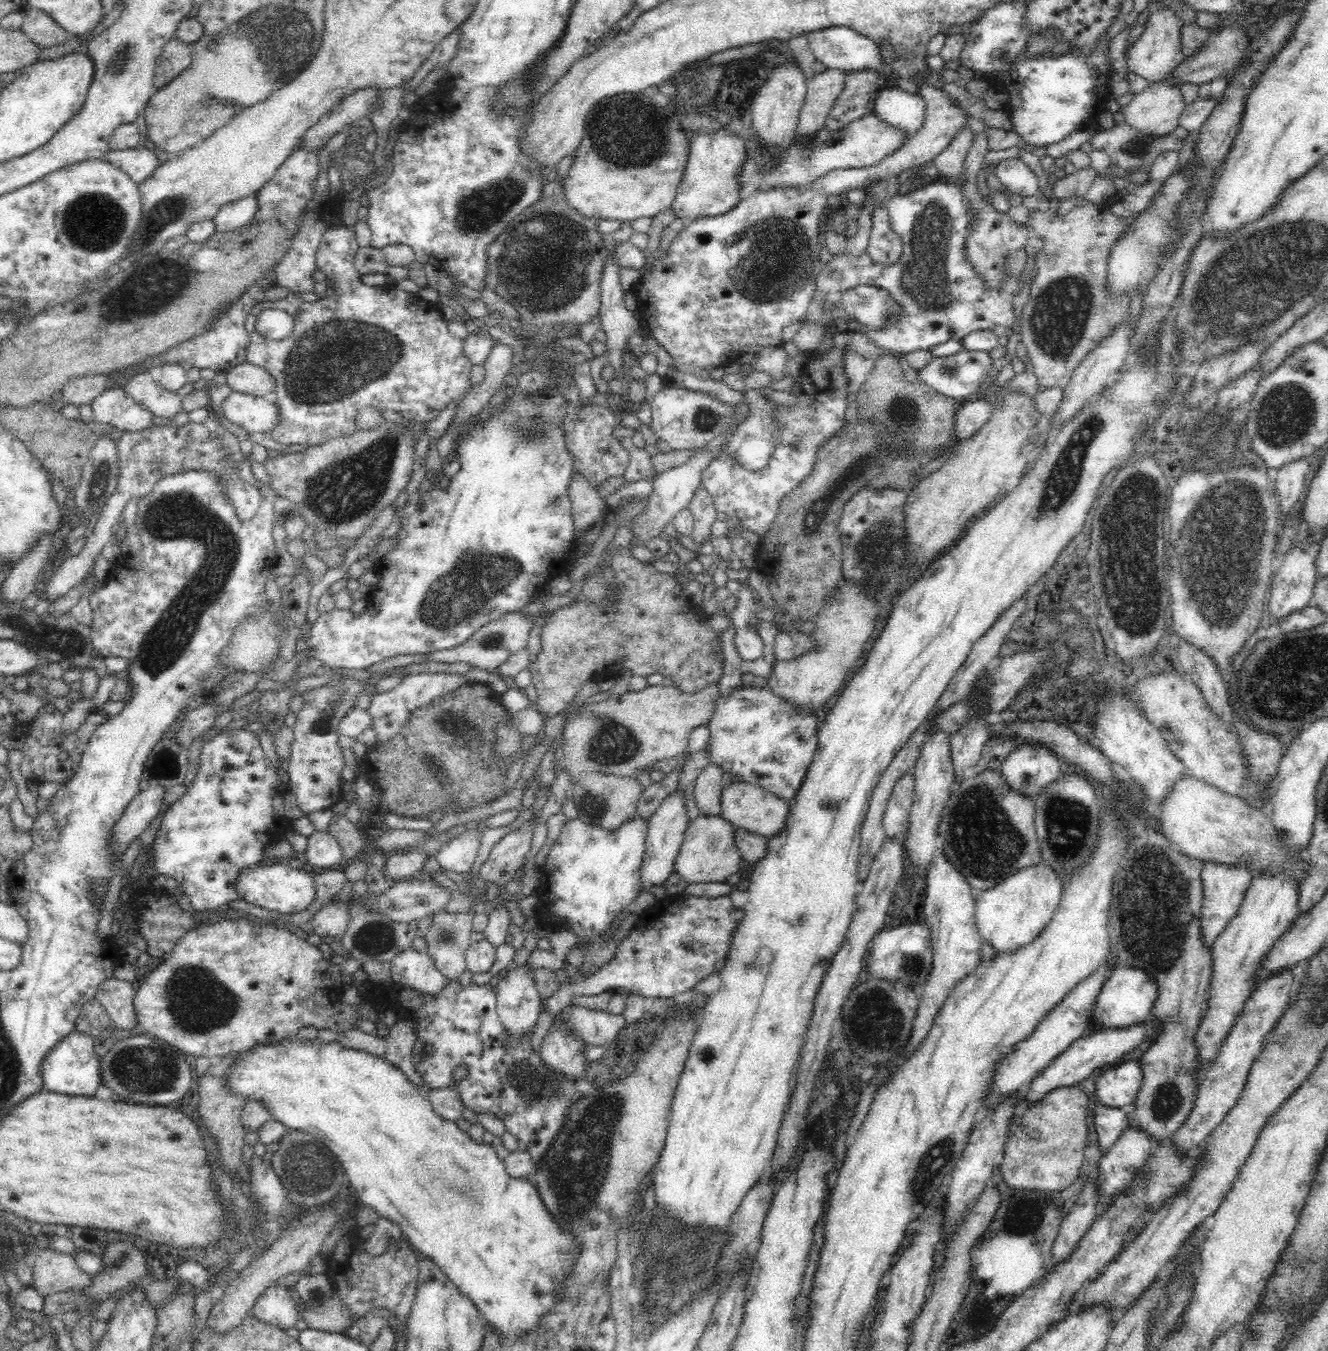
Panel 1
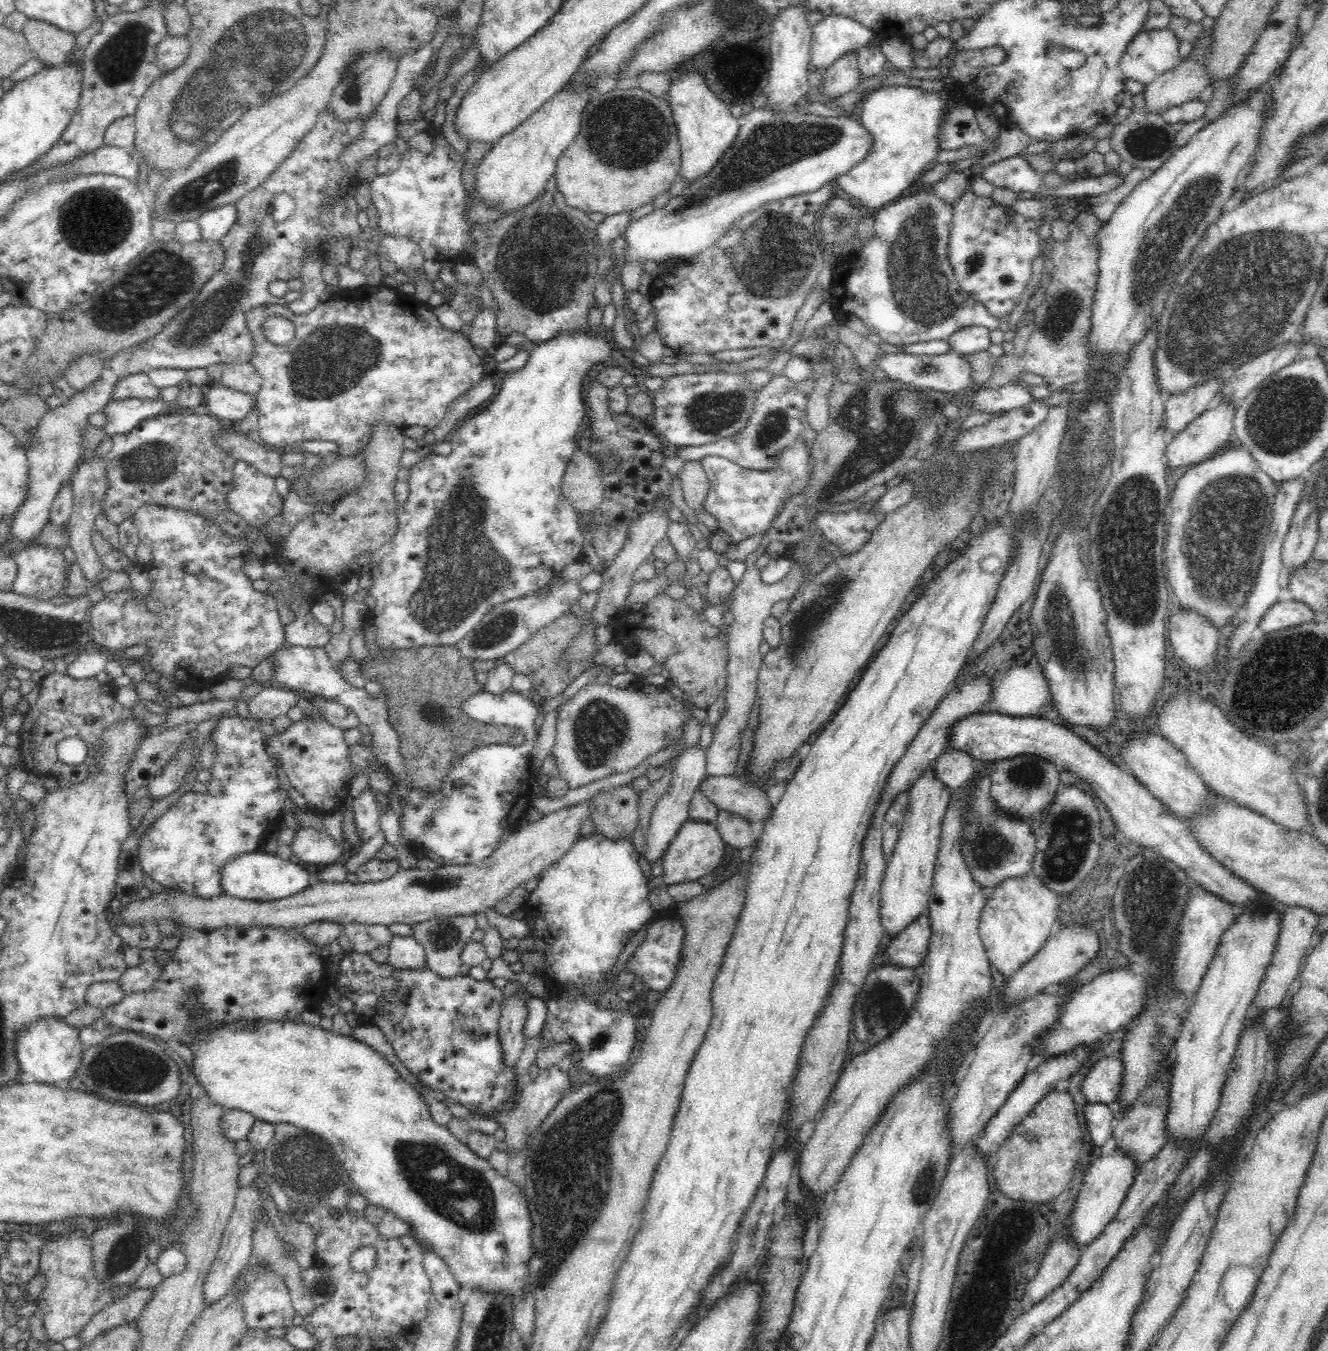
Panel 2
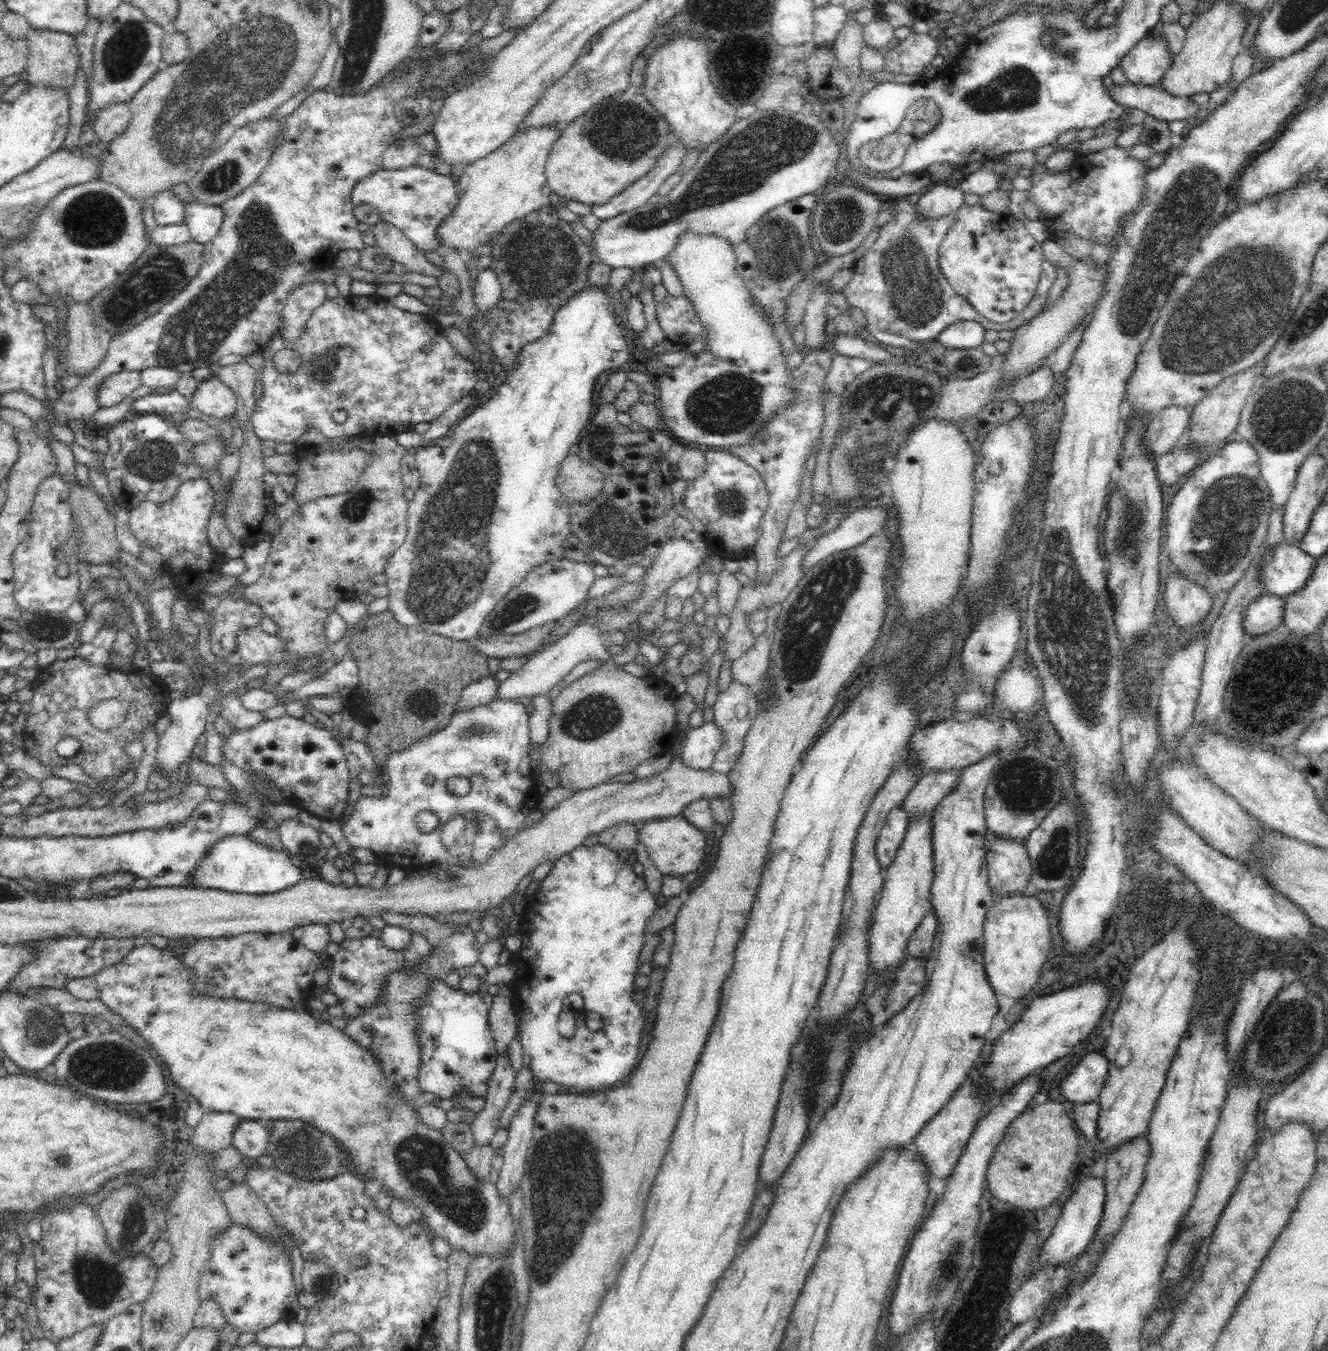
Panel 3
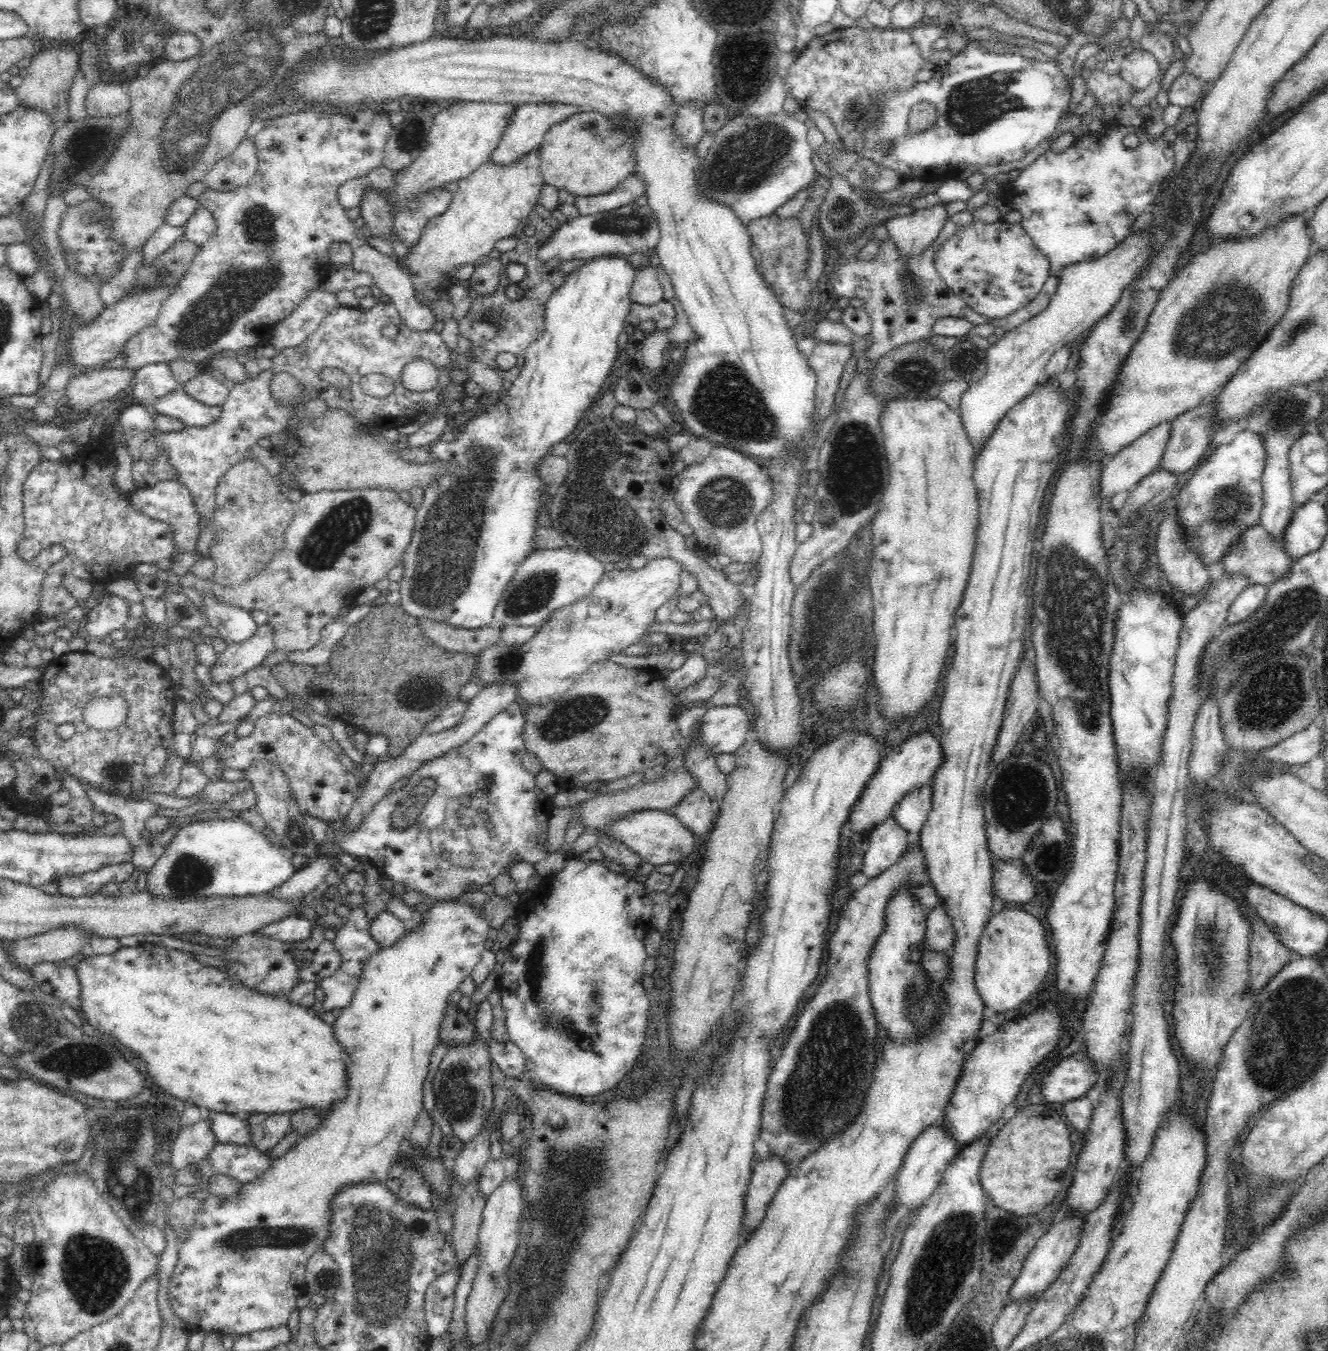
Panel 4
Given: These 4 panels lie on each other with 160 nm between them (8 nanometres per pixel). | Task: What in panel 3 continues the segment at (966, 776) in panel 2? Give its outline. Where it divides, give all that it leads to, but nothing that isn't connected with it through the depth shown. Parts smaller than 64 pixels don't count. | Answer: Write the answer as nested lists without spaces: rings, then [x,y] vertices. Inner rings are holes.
[[[959,770],[936,771],[922,775],[901,802],[908,818],[919,817],[934,810],[938,802],[952,790],[952,786],[956,786]]]

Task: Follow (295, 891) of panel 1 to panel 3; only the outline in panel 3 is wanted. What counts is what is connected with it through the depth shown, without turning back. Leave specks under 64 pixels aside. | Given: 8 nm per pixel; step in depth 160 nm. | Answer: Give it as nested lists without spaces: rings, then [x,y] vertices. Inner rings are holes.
[[[230,834],[214,840],[196,864],[197,868],[184,888],[264,895],[295,886],[301,879],[300,868],[294,866],[284,851],[258,843],[249,834]]]

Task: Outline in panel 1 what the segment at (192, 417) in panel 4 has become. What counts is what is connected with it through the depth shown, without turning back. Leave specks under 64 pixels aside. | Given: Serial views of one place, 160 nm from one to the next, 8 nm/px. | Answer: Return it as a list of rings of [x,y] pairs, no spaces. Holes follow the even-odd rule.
[[[105,389],[92,403],[95,421],[118,431],[138,432],[151,426],[154,415],[135,402],[123,389]]]

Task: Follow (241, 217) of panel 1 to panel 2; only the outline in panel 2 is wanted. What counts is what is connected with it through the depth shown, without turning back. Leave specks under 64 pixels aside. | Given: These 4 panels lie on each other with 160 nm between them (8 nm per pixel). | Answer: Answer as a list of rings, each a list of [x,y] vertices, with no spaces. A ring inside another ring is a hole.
[[[234,203],[206,210],[206,212],[202,212],[196,218],[202,241],[220,240],[227,230],[230,230],[233,222],[236,222],[236,207],[234,207]]]

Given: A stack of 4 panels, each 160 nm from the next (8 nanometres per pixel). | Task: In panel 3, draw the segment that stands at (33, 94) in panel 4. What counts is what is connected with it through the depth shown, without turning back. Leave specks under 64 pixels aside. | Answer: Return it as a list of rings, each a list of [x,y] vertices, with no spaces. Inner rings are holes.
[[[31,28],[26,39],[28,40],[28,58],[25,70],[28,84],[69,91],[74,86],[76,71],[79,68],[79,53],[74,35]]]

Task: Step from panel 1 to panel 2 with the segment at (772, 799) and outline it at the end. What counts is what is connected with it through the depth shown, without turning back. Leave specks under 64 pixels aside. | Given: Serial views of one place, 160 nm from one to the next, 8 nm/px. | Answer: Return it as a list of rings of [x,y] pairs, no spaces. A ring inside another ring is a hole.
[[[706,774],[696,791],[702,791],[719,809],[743,816],[750,823],[767,819],[773,811],[766,791],[741,776]]]

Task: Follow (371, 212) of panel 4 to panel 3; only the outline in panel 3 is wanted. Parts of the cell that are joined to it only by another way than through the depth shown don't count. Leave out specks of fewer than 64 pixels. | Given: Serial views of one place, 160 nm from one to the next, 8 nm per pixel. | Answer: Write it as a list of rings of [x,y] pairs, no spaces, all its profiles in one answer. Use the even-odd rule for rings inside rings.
[[[383,220],[372,224],[370,229],[375,238],[375,244],[382,248],[394,262],[400,262],[407,270],[419,272],[424,276],[438,278],[447,272],[443,266],[436,266],[426,259],[424,252],[418,250],[406,235],[392,224]]]

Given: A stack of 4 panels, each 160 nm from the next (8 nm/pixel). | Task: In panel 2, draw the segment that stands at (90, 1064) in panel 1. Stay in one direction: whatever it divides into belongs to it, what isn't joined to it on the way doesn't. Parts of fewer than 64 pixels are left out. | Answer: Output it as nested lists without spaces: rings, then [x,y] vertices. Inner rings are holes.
[[[54,1017],[38,1018],[16,1032],[14,1058],[18,1061],[18,1080],[24,1083],[40,1082],[68,1087],[74,1072],[80,1064],[79,1029],[70,1026],[65,1020]]]

